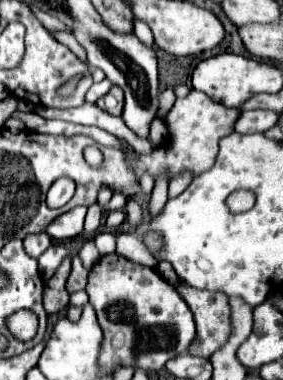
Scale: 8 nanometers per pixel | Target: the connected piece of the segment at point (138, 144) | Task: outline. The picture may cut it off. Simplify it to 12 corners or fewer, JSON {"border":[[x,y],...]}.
{"border":[[97,104],[71,110],[49,108],[49,118],[99,126],[127,140],[135,152],[153,148],[139,140],[121,118],[103,112]]}

